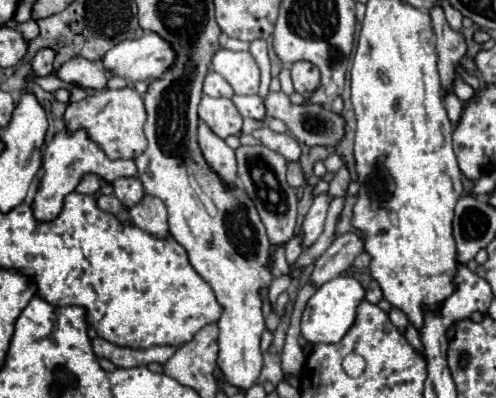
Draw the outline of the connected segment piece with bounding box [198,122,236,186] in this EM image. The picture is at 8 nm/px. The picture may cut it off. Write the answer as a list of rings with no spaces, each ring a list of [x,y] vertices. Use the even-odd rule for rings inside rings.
[[[200,122],[200,126],[198,126],[198,142],[200,142],[202,156],[212,166],[212,170],[226,184],[230,184],[230,186],[236,184],[236,156],[234,156],[234,150],[222,138],[216,138],[216,134],[212,134],[212,130],[208,130],[208,126],[204,126],[204,122]]]

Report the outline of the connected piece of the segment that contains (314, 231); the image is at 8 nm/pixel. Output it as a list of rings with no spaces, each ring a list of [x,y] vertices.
[[[328,192],[324,194],[318,194],[312,202],[312,208],[308,210],[308,214],[304,216],[304,222],[302,222],[302,232],[304,232],[304,248],[312,246],[318,236],[322,234],[322,228],[324,228],[324,220],[326,220],[326,212],[328,212],[328,206],[332,202],[332,196]]]

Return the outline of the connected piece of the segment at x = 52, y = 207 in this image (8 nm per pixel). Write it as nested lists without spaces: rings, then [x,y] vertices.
[[[68,128],[56,132],[52,142],[46,146],[42,170],[44,172],[40,176],[40,186],[32,202],[32,212],[38,222],[56,220],[64,206],[64,198],[76,190],[76,186],[86,174],[96,174],[104,178],[104,182],[114,182],[116,178],[122,178],[122,176],[136,176],[134,160],[110,160],[104,154],[104,150],[90,140],[86,130],[68,130]]]

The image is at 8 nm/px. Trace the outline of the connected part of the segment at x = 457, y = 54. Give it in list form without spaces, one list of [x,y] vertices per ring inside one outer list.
[[[438,4],[432,6],[428,10],[428,14],[432,18],[432,30],[436,34],[436,50],[438,50],[438,60],[440,60],[438,70],[440,70],[440,78],[442,78],[442,88],[450,90],[450,84],[456,78],[454,68],[467,52],[466,40],[460,32],[454,32],[448,26],[442,6],[438,6]]]

